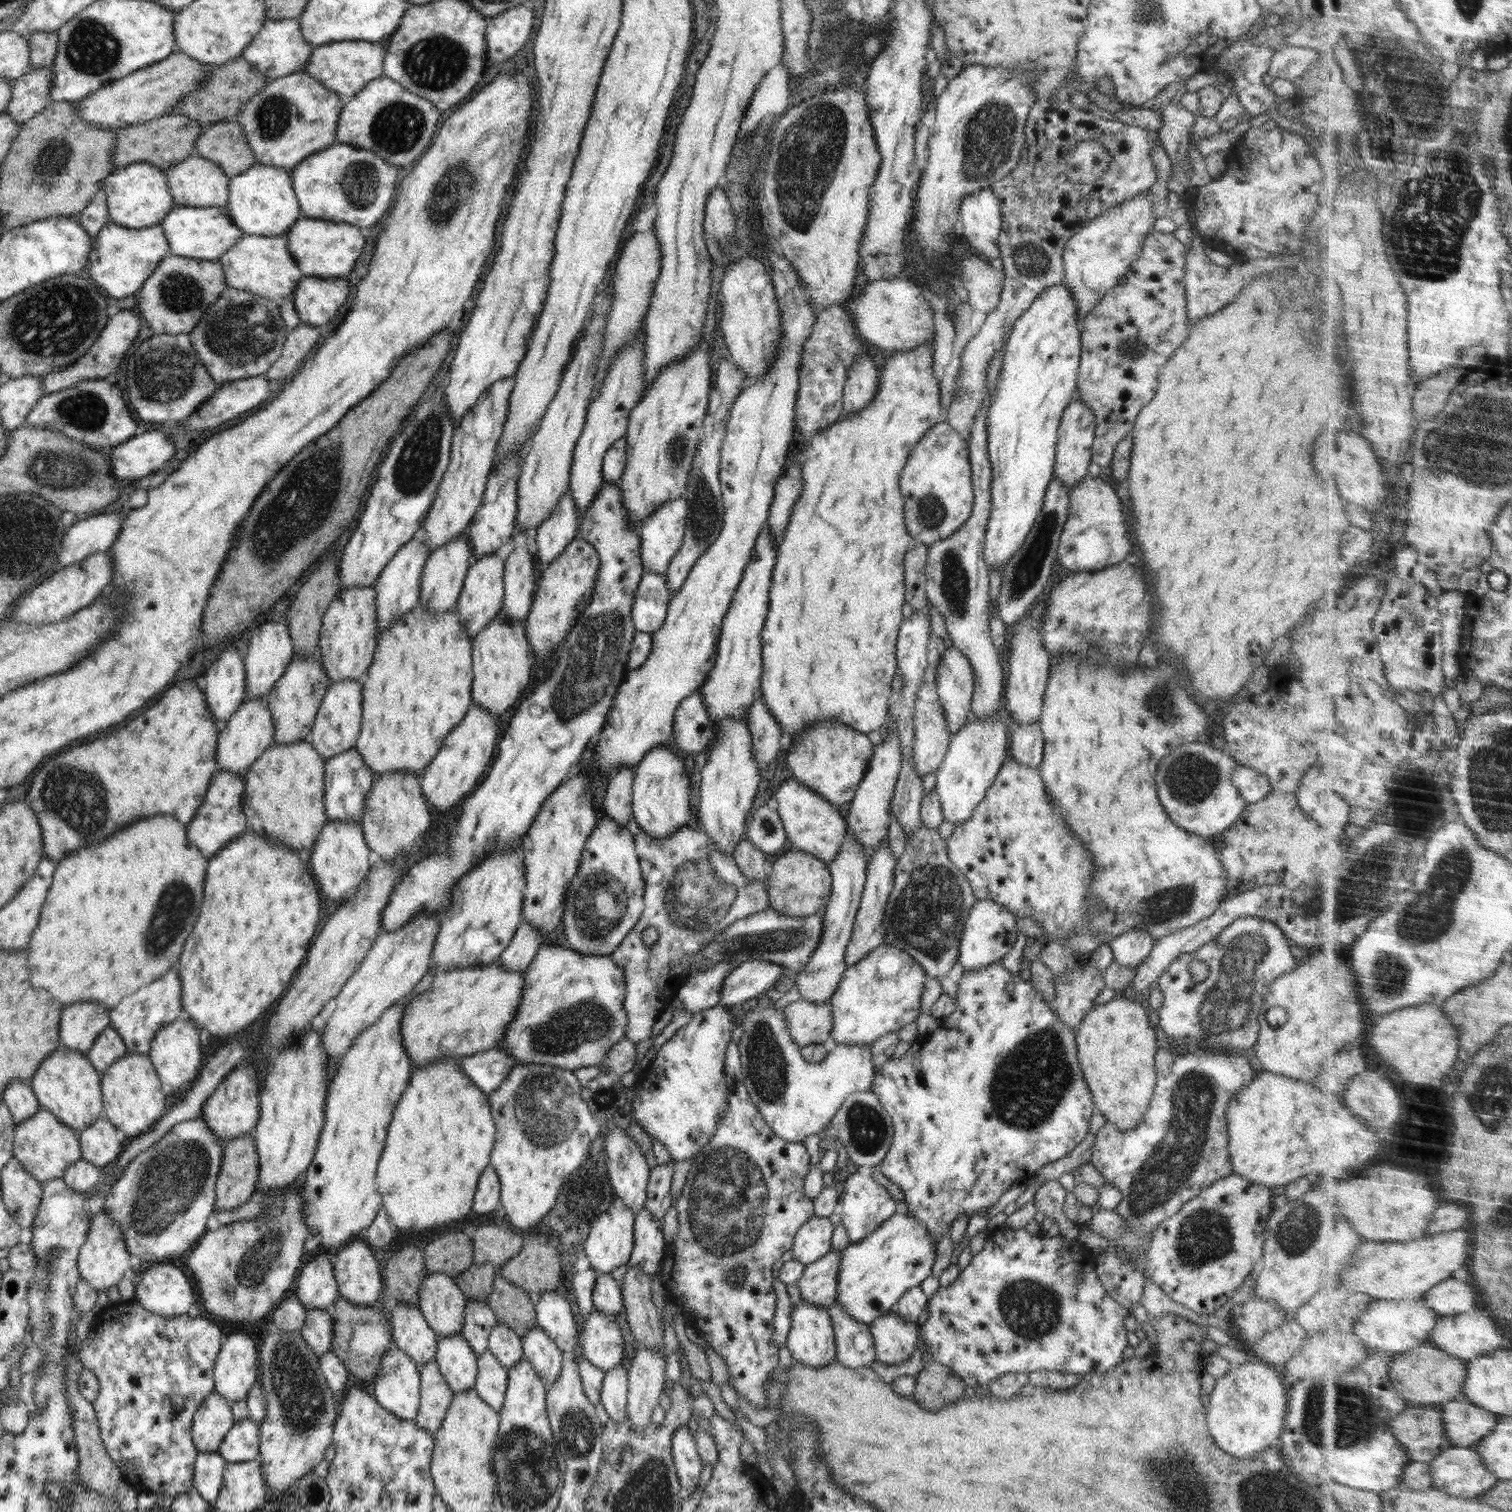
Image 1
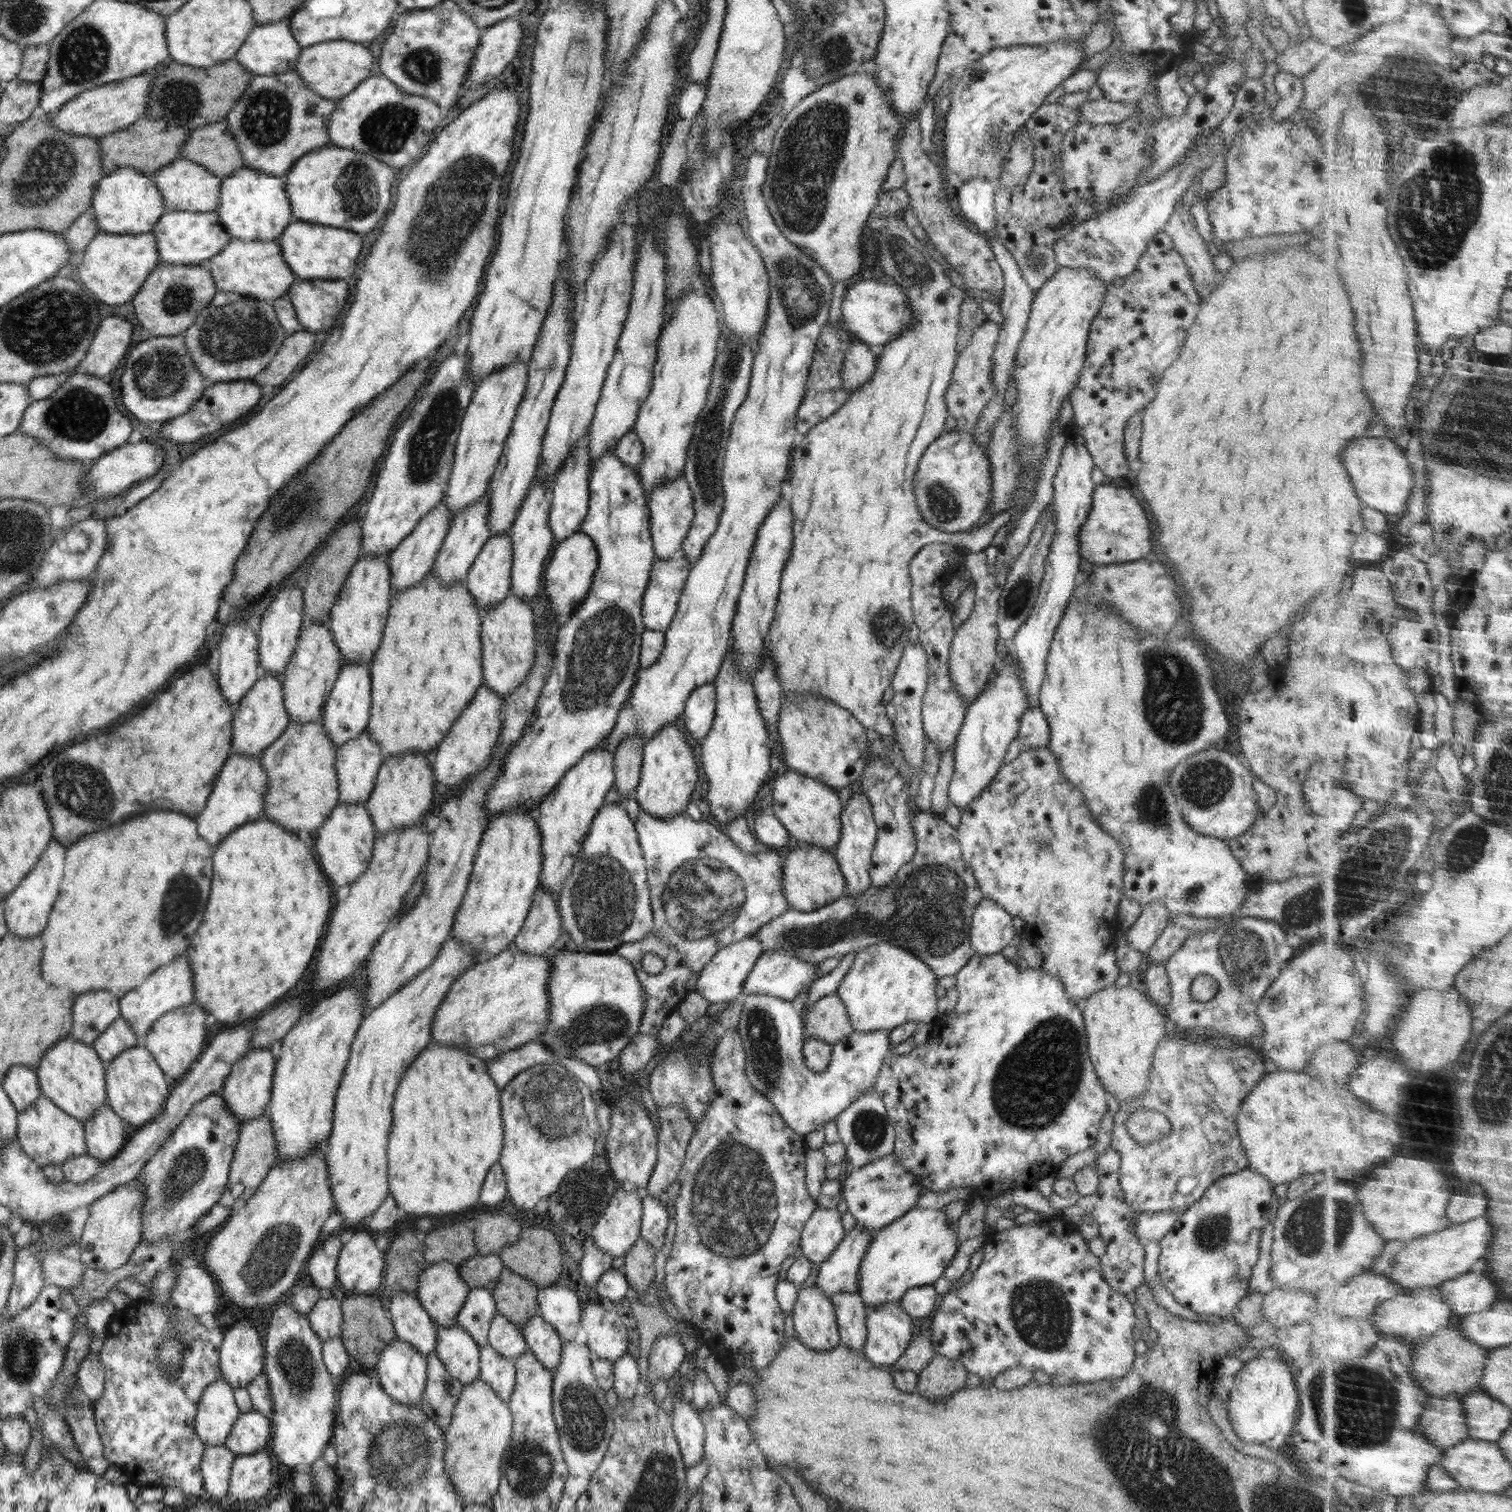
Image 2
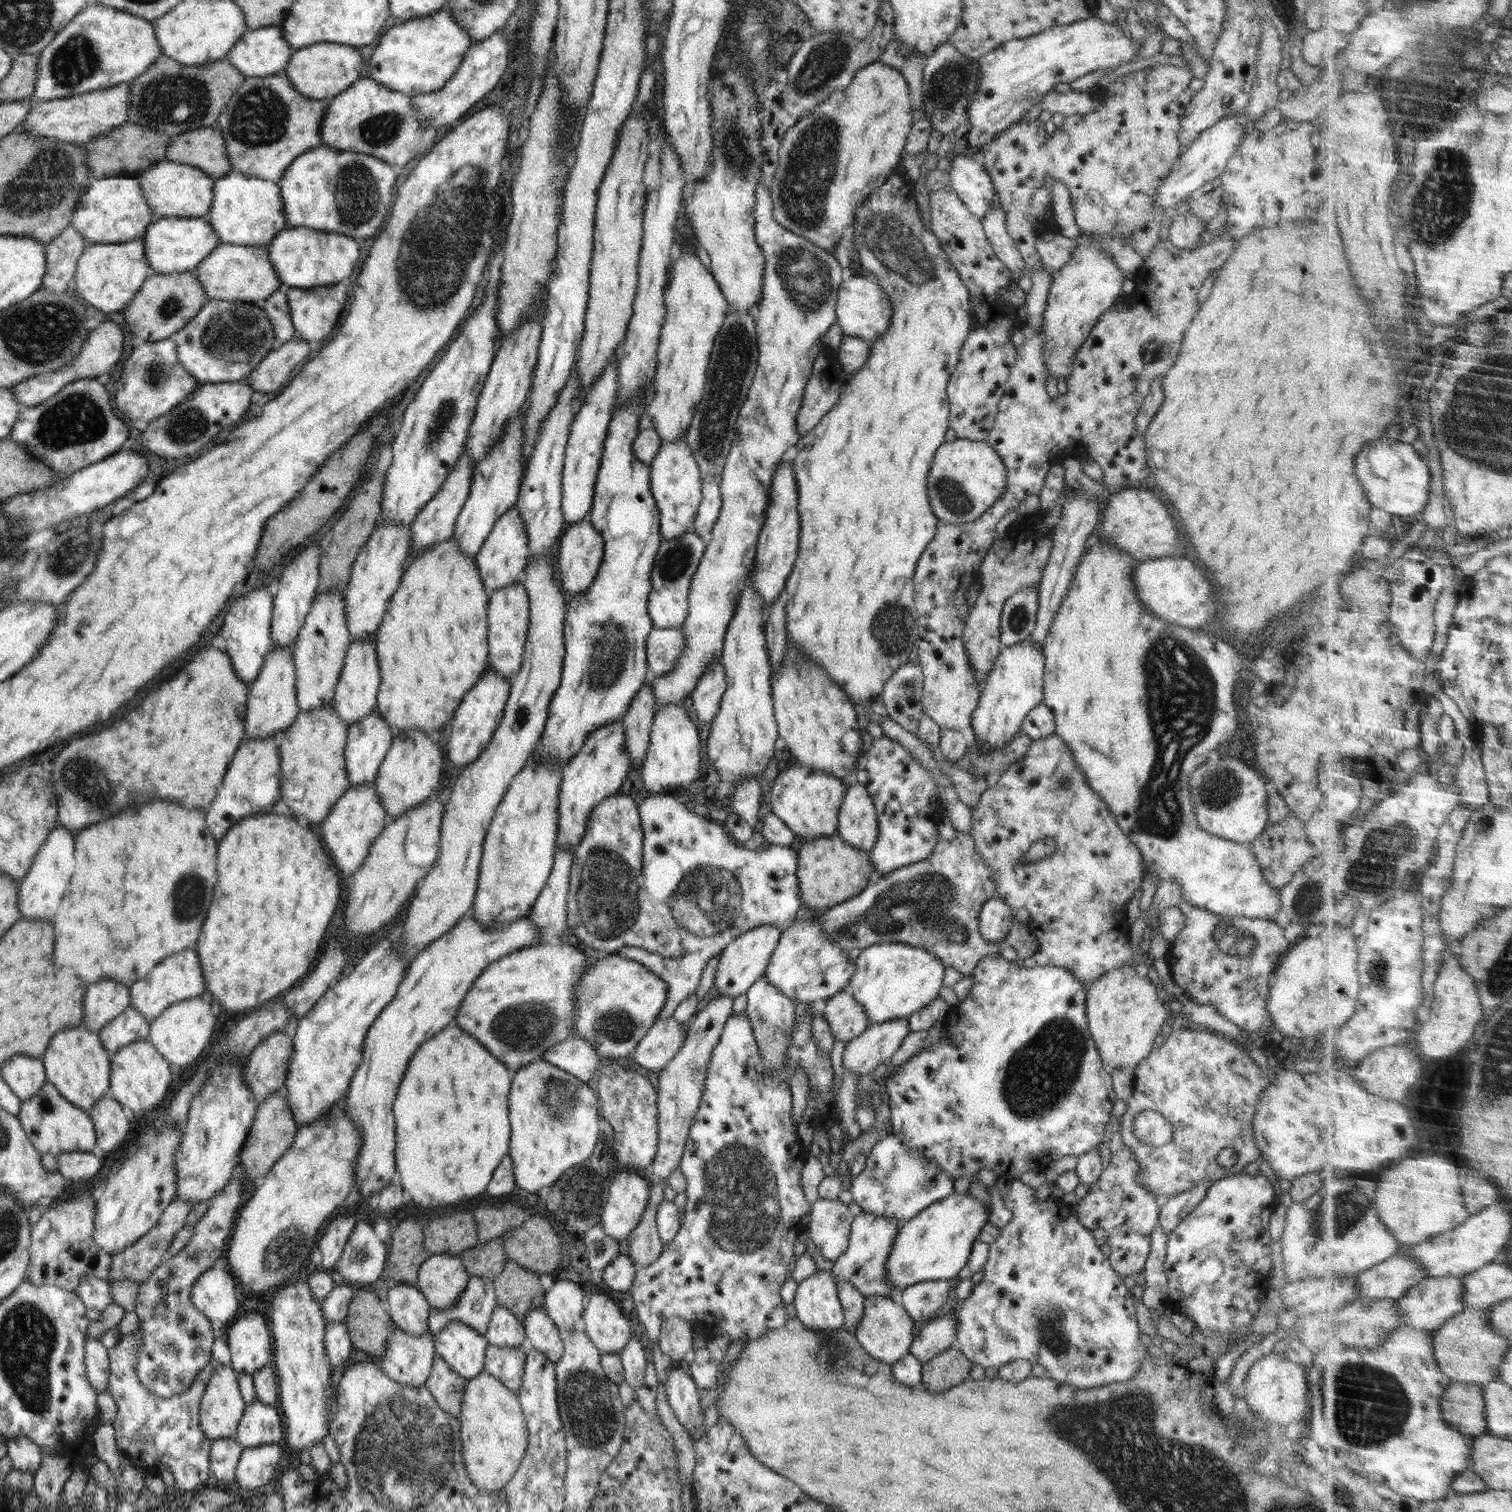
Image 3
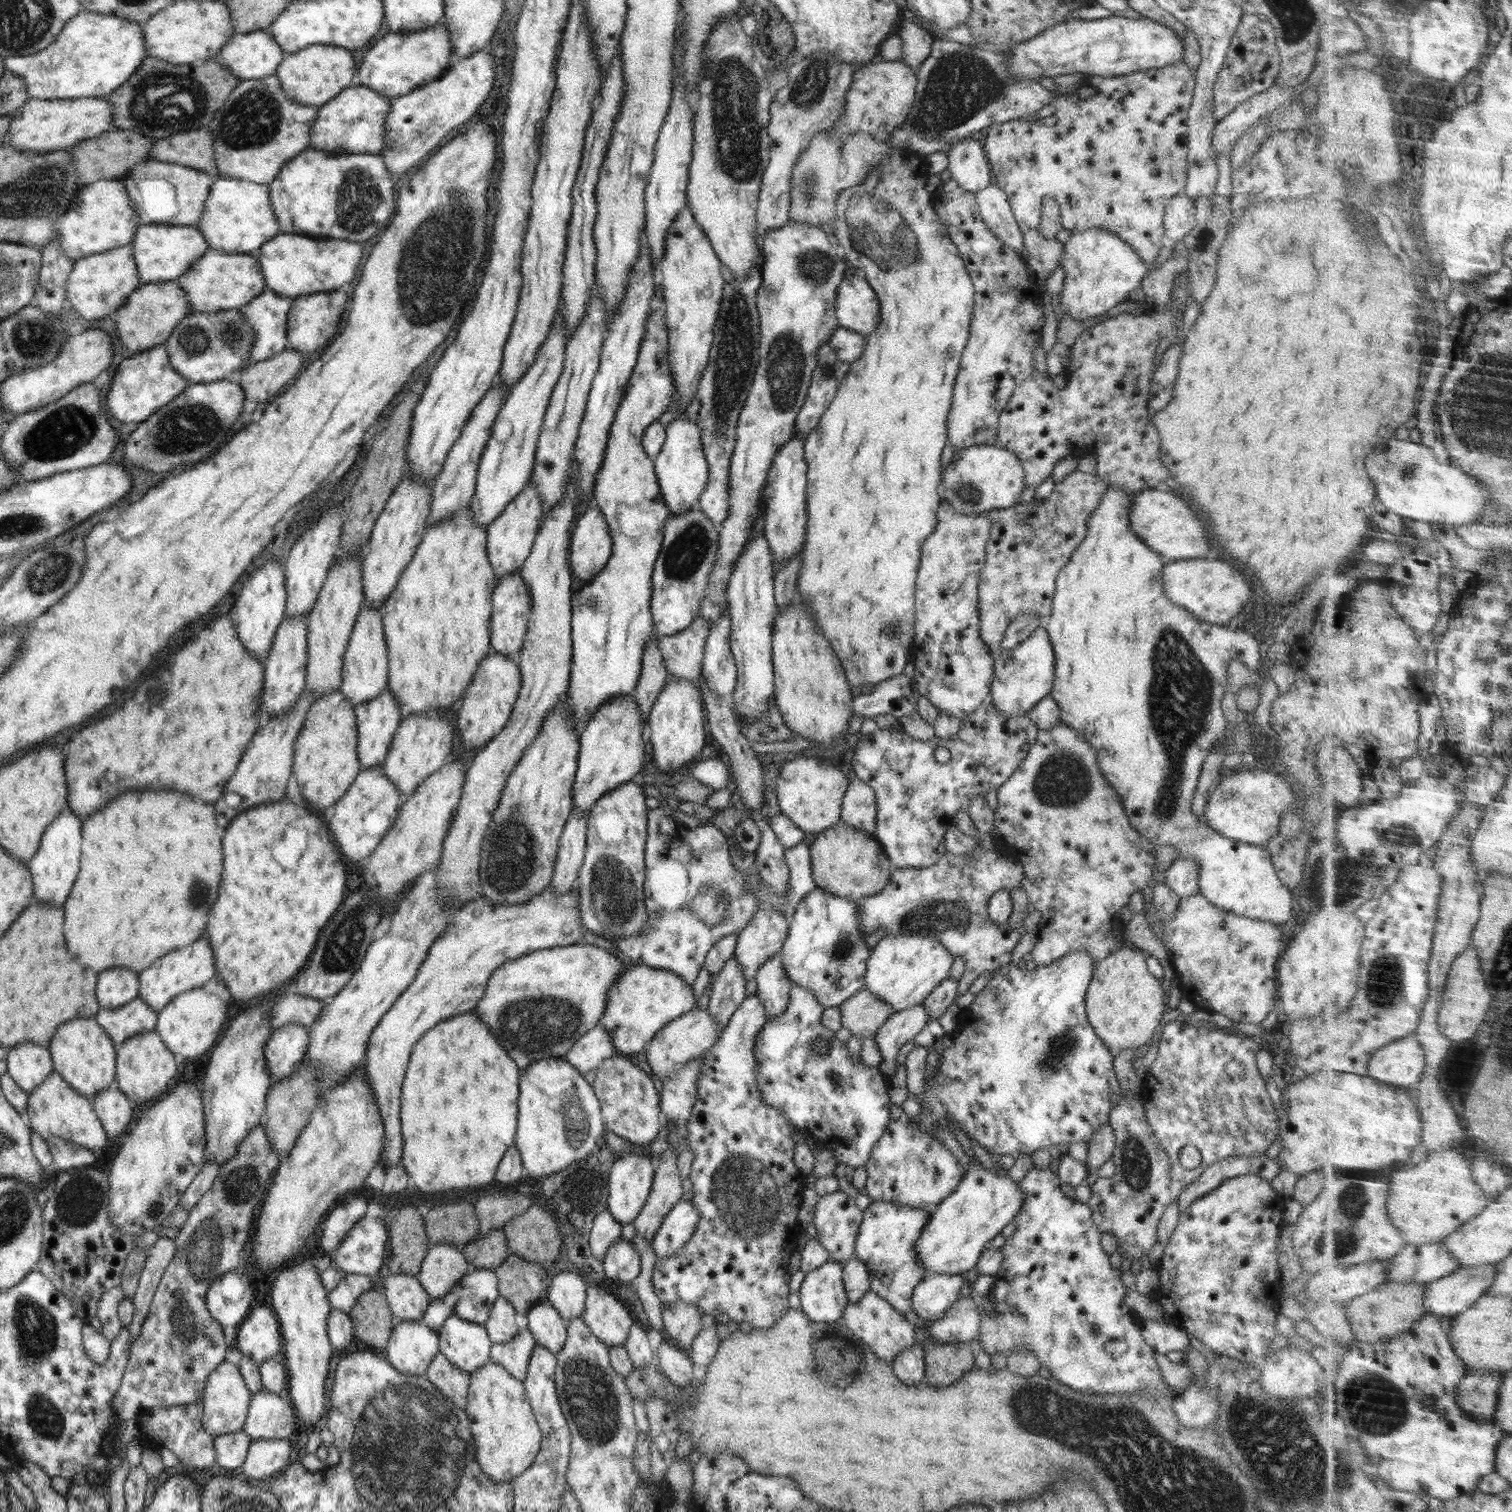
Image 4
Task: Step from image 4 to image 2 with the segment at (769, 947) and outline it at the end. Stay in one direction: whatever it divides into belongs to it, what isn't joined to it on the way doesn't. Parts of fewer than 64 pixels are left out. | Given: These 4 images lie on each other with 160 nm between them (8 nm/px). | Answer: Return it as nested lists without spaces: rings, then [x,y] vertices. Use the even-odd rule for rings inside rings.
[[[755,935],[745,936],[742,940],[721,948],[700,971],[695,984],[695,991],[709,1000],[712,1009],[720,1008],[725,1002],[735,1002],[742,997],[742,987],[751,968],[763,953],[762,943]]]

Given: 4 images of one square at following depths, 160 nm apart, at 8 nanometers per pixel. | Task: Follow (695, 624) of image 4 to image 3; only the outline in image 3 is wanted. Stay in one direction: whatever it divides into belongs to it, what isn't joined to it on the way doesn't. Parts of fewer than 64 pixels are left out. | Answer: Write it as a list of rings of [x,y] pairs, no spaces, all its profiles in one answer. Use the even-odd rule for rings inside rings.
[[[654,627],[647,636],[646,656],[651,676],[671,671],[685,649],[685,636],[680,628],[659,629]]]

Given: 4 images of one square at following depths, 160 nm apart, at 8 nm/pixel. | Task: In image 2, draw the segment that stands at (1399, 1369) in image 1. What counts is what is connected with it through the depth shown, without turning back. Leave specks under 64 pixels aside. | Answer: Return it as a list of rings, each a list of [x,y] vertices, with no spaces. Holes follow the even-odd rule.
[[[1455,1316],[1448,1327],[1432,1337],[1424,1337],[1417,1348],[1415,1361],[1413,1362],[1413,1377],[1418,1384],[1421,1384],[1422,1389],[1426,1389],[1432,1396],[1458,1395],[1465,1397],[1475,1392],[1482,1385],[1485,1368],[1492,1349],[1467,1338],[1461,1330],[1462,1320],[1464,1320],[1464,1316]]]

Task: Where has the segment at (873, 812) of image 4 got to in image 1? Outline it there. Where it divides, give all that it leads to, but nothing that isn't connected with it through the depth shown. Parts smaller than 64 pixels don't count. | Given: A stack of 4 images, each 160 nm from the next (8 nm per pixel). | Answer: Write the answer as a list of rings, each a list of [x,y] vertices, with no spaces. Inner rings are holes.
[[[847,832],[844,845],[838,851],[836,858],[831,861],[829,871],[832,877],[831,891],[826,908],[822,911],[822,934],[816,950],[812,953],[808,964],[797,974],[795,981],[800,996],[805,1001],[822,1004],[829,1002],[830,997],[837,989],[842,980],[843,972],[847,967],[845,963],[845,948],[852,936],[853,924],[860,906],[864,885],[866,882],[866,871],[868,866],[868,852],[858,843],[858,839]]]

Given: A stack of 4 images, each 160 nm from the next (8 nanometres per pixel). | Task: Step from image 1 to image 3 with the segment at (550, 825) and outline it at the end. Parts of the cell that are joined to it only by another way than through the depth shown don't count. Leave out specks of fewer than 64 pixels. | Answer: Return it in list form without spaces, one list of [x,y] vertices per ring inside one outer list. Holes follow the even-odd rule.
[[[623,718],[599,726],[591,732],[580,752],[568,760],[562,769],[562,784],[558,795],[558,840],[557,849],[572,845],[576,847],[584,837],[588,816],[594,807],[608,796],[617,793],[633,770],[625,748]]]

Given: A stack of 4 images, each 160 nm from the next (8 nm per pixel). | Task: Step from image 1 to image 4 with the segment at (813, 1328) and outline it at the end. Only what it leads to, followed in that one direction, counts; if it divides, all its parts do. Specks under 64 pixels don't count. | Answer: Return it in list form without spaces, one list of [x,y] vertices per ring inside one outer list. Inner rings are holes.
[[[829,1261],[806,1273],[800,1288],[801,1311],[814,1323],[839,1323],[848,1295],[842,1281],[843,1264]]]

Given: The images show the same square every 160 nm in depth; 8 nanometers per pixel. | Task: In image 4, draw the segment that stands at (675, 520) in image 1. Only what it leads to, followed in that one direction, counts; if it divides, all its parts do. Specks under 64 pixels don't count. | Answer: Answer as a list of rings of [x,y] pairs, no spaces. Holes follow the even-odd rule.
[[[678,416],[668,423],[665,428],[666,443],[655,456],[654,468],[663,501],[666,503],[670,515],[686,514],[696,507],[702,491],[706,488],[709,468],[702,450],[702,431],[700,426],[683,416]]]

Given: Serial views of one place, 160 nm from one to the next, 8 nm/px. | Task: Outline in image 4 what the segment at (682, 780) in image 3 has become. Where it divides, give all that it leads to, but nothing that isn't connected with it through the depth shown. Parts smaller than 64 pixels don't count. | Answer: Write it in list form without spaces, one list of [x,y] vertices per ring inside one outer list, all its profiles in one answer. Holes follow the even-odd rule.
[[[670,677],[662,692],[657,696],[648,717],[648,727],[651,731],[652,761],[658,770],[673,775],[675,770],[684,768],[688,762],[694,763],[700,756],[706,740],[704,730],[705,709],[700,688],[684,678]]]

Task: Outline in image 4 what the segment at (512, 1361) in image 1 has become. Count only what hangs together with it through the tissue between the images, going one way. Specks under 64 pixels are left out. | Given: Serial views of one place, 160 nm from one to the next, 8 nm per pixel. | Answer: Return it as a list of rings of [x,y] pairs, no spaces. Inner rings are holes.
[[[502,1296],[494,1302],[494,1307],[490,1311],[490,1317],[486,1320],[483,1328],[487,1331],[490,1341],[494,1344],[504,1344],[518,1334],[516,1325],[516,1310],[510,1302]]]

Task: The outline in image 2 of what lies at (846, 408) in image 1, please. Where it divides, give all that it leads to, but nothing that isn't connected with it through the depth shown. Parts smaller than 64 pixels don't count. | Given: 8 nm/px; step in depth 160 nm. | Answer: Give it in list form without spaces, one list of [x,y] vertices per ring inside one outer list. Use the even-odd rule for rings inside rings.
[[[853,339],[842,366],[843,389],[850,394],[868,382],[874,374],[876,362],[876,356],[870,351],[869,345]]]

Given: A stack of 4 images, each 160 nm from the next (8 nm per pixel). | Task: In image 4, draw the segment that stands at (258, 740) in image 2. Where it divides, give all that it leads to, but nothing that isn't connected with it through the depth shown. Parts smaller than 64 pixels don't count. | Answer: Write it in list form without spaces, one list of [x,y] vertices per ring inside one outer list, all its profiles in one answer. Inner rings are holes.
[[[307,614],[286,616],[274,635],[272,648],[263,662],[264,684],[261,701],[266,712],[272,716],[286,714],[298,702],[305,690],[307,665]]]

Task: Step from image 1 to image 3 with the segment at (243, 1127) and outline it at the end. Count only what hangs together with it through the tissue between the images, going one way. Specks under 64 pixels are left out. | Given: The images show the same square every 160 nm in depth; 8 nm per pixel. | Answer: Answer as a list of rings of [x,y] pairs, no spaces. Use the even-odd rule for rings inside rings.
[[[274,1031],[263,1038],[248,1056],[243,1066],[243,1080],[256,1102],[261,1103],[284,1087],[292,1052],[292,1038]]]

